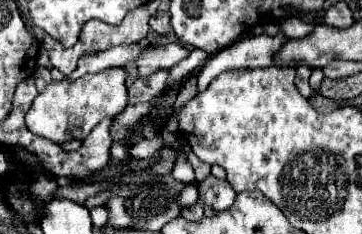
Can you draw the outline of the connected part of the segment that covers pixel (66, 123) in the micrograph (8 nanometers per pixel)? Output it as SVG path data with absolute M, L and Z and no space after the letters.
M108 68L98 74L86 74L80 80L60 80L50 82L42 94L36 96L32 108L26 114L26 126L32 134L42 136L50 142L64 144L70 140L84 140L90 130L102 122L104 118L118 116L128 104L126 90L126 70L124 68Z

